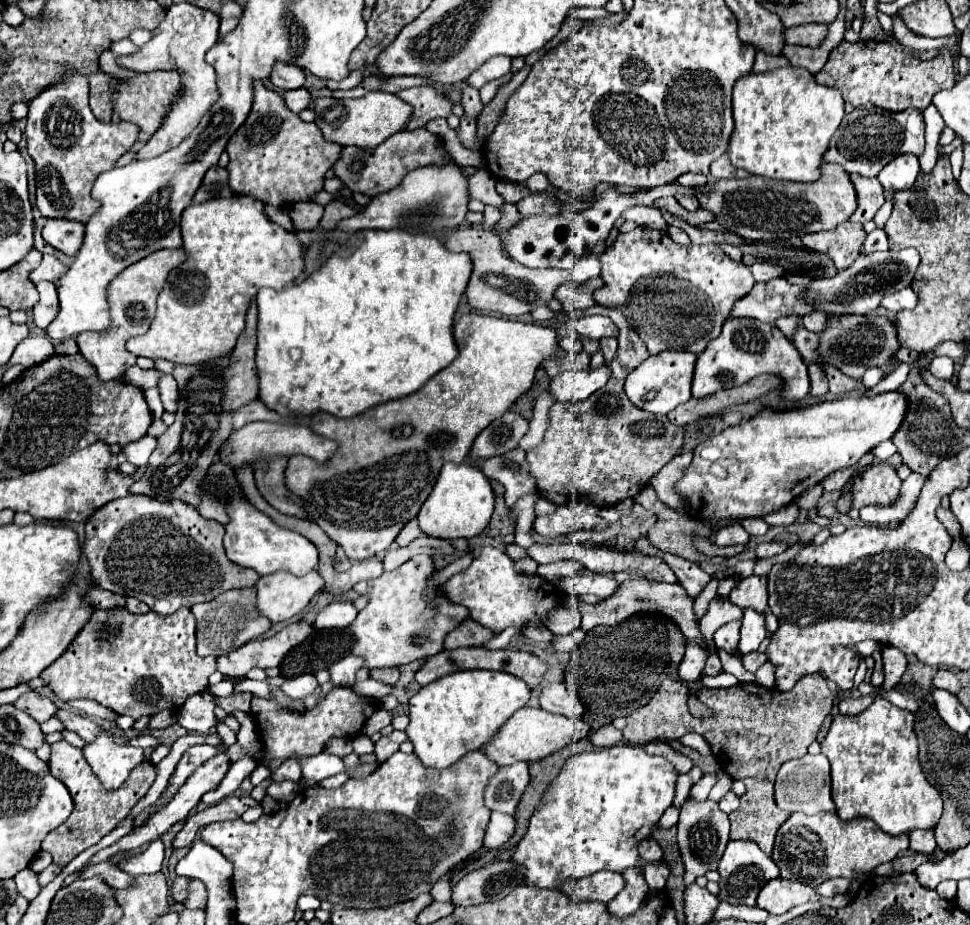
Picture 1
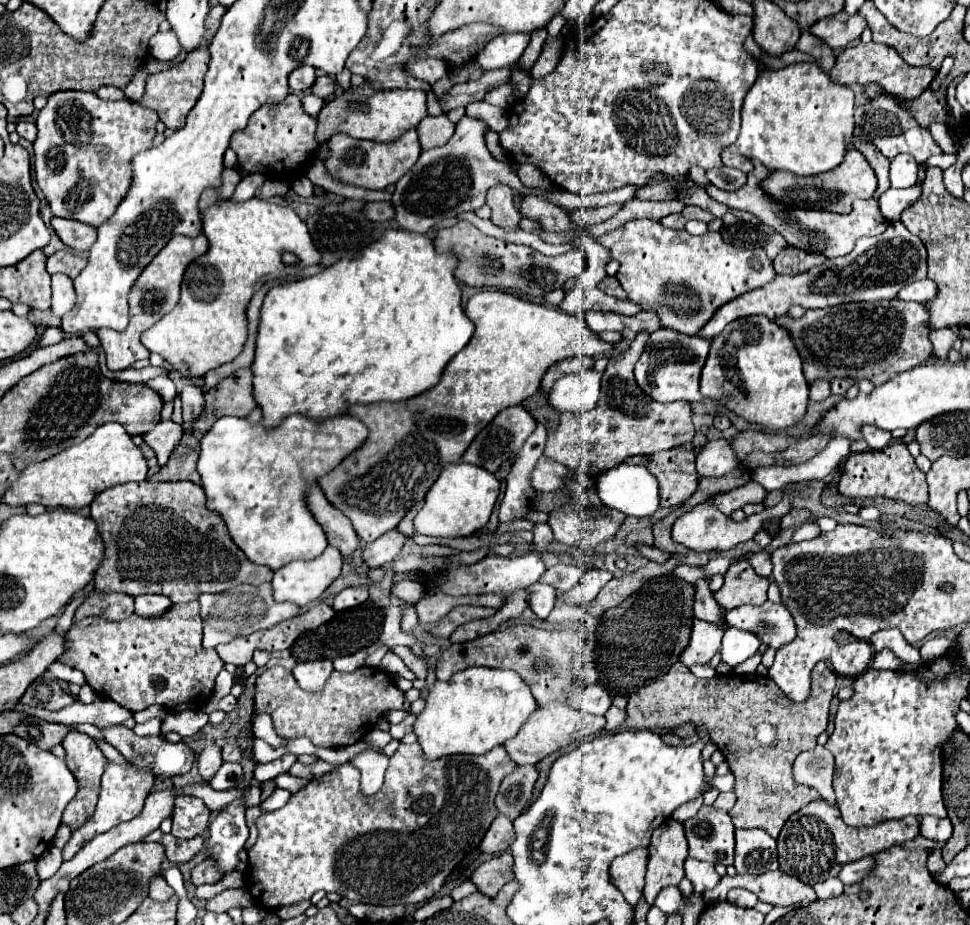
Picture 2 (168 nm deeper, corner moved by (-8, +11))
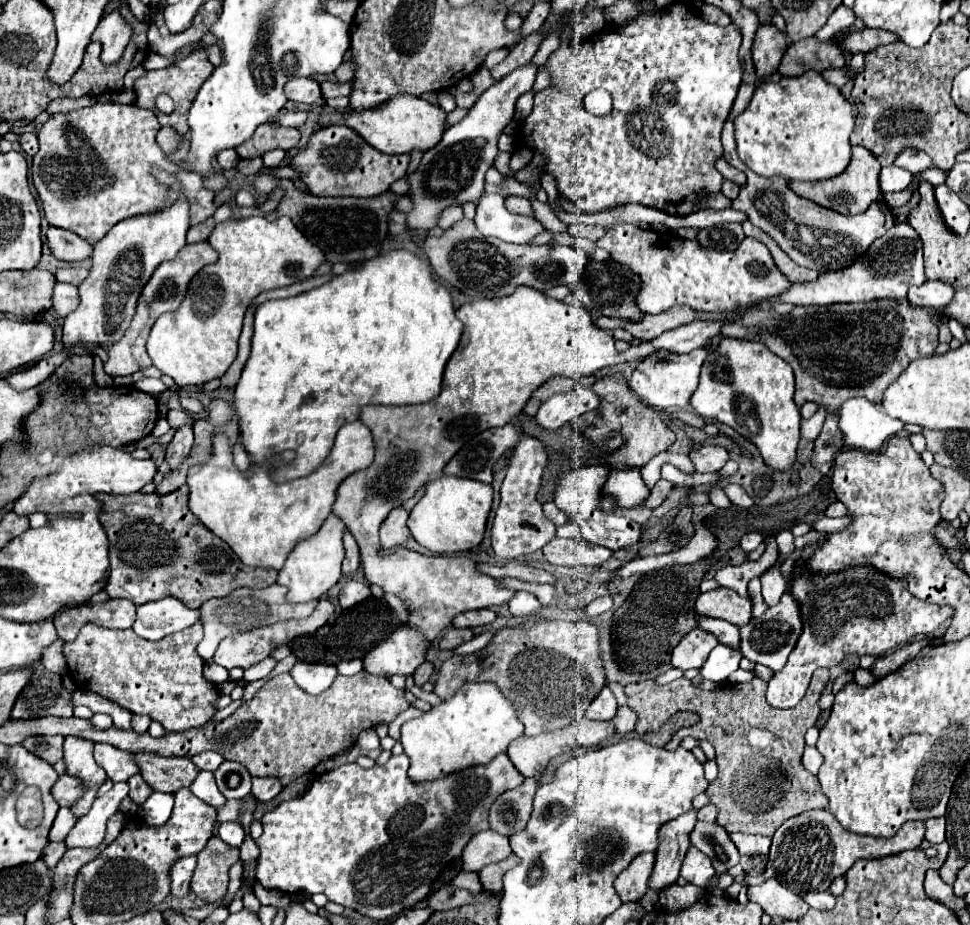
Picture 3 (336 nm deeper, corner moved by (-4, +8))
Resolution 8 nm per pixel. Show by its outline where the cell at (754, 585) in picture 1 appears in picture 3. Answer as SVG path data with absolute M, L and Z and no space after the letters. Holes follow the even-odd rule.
M718 588L700 594L696 600L696 616L728 620L734 626L746 626L752 618L752 600L738 596L734 590Z

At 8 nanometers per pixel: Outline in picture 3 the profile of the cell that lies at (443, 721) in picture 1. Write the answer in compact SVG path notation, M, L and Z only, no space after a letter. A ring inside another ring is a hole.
M464 684L452 698L440 702L440 706L432 708L430 712L422 714L416 720L410 720L402 726L400 744L404 746L404 754L410 758L410 770L408 776L414 782L430 782L440 780L442 776L448 776L450 772L458 772L462 768L488 764L494 760L494 756L504 754L508 744L522 736L524 726L516 718L516 712L510 704L510 700L498 690L496 684Z

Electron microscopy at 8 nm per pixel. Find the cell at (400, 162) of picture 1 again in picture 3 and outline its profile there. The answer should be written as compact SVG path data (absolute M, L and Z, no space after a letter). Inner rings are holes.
M326 126L314 132L308 144L290 160L300 180L314 196L358 196L370 198L384 194L392 182L406 176L410 156L386 156L366 144L366 140L348 126Z

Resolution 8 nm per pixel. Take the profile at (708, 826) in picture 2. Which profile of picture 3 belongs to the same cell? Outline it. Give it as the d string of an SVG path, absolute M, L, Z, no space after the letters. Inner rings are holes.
M696 822L690 842L712 860L712 866L718 874L724 874L728 868L740 862L738 848L734 848L728 832L722 830L716 822Z

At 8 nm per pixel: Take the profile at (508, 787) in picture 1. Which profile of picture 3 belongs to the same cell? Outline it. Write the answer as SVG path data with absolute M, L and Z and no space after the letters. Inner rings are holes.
M526 778L520 788L500 794L490 808L490 828L504 836L512 836L514 832L526 828L526 822L532 812L534 792L536 780Z

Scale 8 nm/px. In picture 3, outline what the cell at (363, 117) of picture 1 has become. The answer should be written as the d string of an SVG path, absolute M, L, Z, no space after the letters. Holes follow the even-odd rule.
M408 94L396 96L386 106L376 108L376 110L354 112L350 118L342 118L342 112L320 116L322 126L346 124L354 128L366 142L370 142L376 150L384 154L410 154L414 148L418 148L420 152L434 148L444 134L444 122L446 122L446 112L440 106L430 104L416 96L408 96Z

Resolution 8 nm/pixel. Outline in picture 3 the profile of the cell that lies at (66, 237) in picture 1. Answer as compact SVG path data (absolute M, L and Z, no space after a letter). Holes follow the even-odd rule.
M50 226L46 232L46 242L52 256L62 262L80 262L92 256L92 246L86 240L60 228Z

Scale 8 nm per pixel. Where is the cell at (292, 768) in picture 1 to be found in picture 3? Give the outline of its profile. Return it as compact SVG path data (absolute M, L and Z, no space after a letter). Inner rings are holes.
M254 778L252 780L252 796L258 802L270 802L272 798L278 796L282 790L282 784L278 778Z

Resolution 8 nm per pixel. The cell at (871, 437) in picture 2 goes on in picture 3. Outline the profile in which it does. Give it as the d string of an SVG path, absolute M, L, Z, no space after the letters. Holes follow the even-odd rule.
M852 398L840 410L840 430L848 448L878 452L902 428L902 420L892 420L882 412L880 404L872 404L866 398Z

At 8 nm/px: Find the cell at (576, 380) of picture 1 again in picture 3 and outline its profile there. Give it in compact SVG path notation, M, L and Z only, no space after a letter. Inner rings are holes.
M576 388L568 394L556 394L556 396L548 398L540 406L540 410L536 414L536 422L546 430L556 430L556 428L564 426L566 422L572 422L580 414L598 408L598 404L600 404L600 400L592 390Z

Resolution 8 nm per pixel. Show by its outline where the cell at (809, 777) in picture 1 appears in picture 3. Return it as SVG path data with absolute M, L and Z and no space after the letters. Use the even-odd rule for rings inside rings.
M806 746L804 756L802 756L802 764L804 764L804 768L808 772L816 774L820 770L820 766L822 766L822 754L814 746Z

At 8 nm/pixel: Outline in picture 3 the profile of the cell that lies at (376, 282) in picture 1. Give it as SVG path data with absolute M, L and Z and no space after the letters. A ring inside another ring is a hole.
M392 250L386 256L376 256L368 262L364 262L360 268L352 268L352 270L344 272L342 276L330 280L328 284L314 288L310 292L304 292L300 296L264 302L256 310L256 316L254 316L254 336L252 336L250 358L248 358L248 362L242 370L242 376L234 388L234 412L238 416L244 450L252 456L254 464L258 464L258 460L266 460L266 456L278 456L284 450L296 452L294 464L290 464L290 468L278 468L278 472L274 472L274 480L278 480L278 482L310 474L330 454L330 448L332 448L338 428L348 422L358 420L362 406L368 406L368 404L404 406L404 404L422 404L422 402L430 402L432 398L436 398L440 394L444 366L460 342L462 328L464 328L462 322L454 316L450 290L432 278L430 266L426 260L422 260L416 254L410 254L406 250Z

